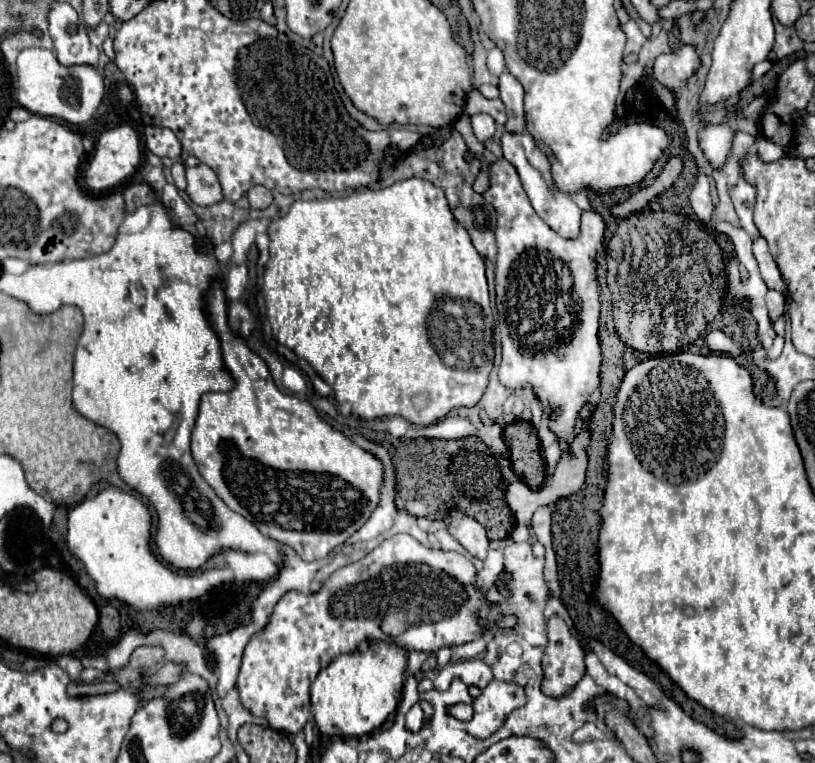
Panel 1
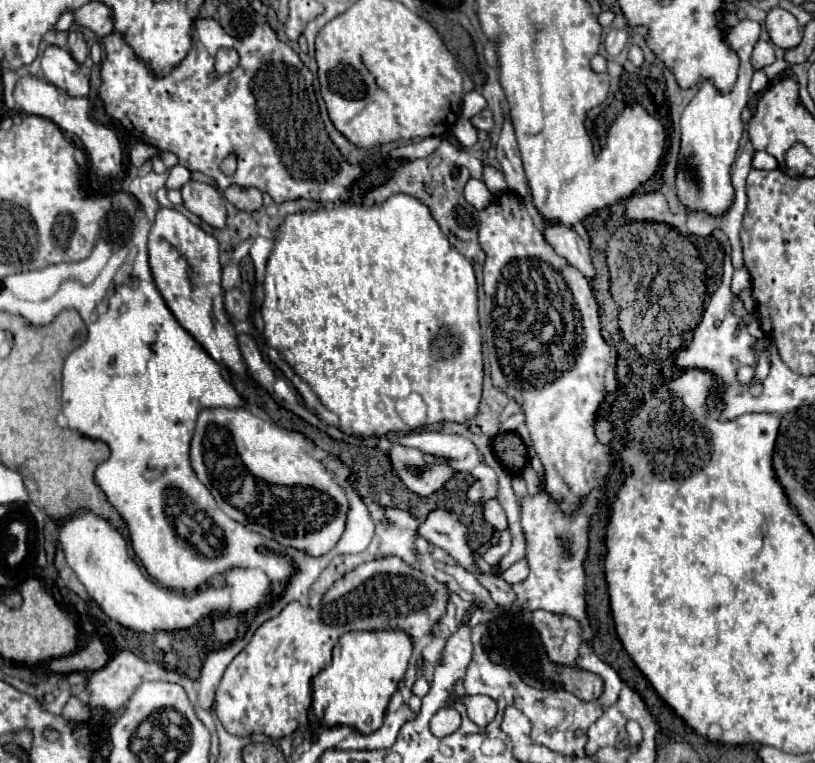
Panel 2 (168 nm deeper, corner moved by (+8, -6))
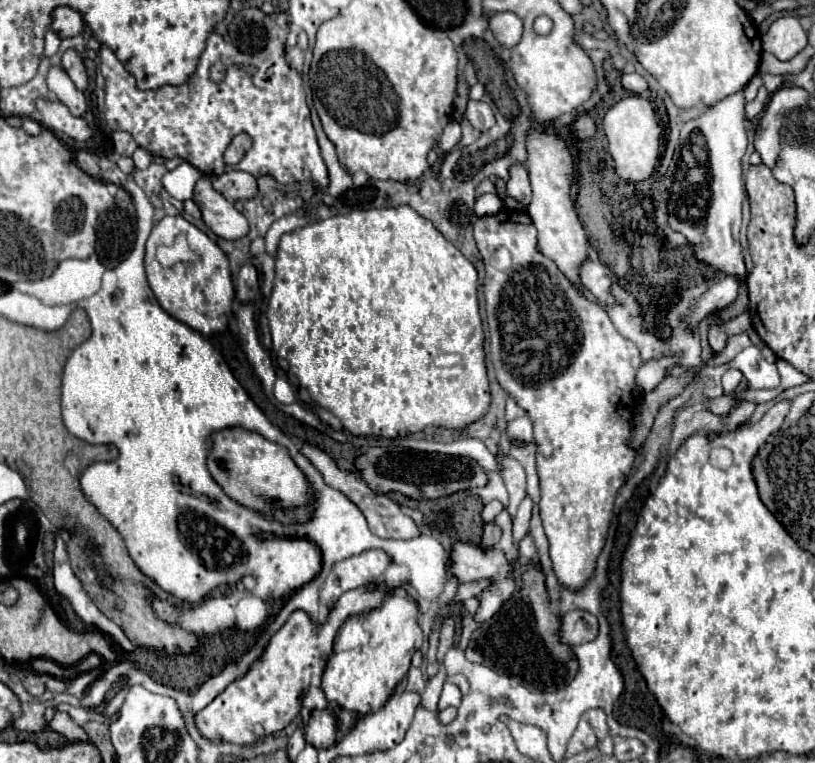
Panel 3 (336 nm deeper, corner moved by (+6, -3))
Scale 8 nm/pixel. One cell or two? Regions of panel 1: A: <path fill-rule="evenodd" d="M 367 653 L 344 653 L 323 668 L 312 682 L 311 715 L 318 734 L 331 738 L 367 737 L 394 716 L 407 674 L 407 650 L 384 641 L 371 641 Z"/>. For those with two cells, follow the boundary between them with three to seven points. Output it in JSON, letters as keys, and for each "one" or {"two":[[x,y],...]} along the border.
{"A":"one"}

